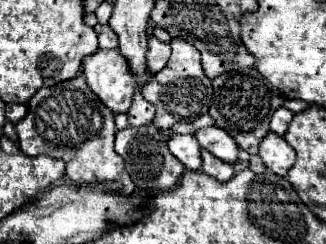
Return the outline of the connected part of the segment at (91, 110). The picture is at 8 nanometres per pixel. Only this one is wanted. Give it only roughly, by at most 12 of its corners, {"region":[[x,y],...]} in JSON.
{"region":[[82,76],[40,88],[16,124],[24,154],[74,184],[134,182],[114,114]]}

